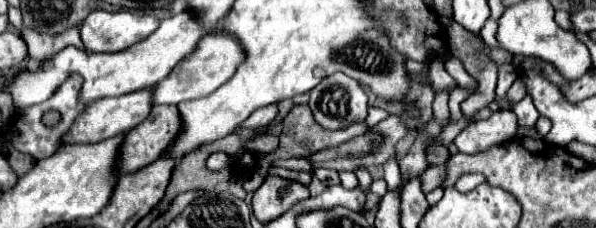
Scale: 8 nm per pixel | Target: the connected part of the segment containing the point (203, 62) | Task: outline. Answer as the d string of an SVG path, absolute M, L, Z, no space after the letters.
M208 34L208 38L200 40L200 46L196 46L196 52L188 54L188 58L182 58L176 64L176 70L164 78L164 82L158 82L152 88L152 102L154 104L178 104L184 100L204 98L212 94L218 86L222 86L226 80L230 80L238 68L238 64L244 60L244 52L236 38L230 38L226 34Z

